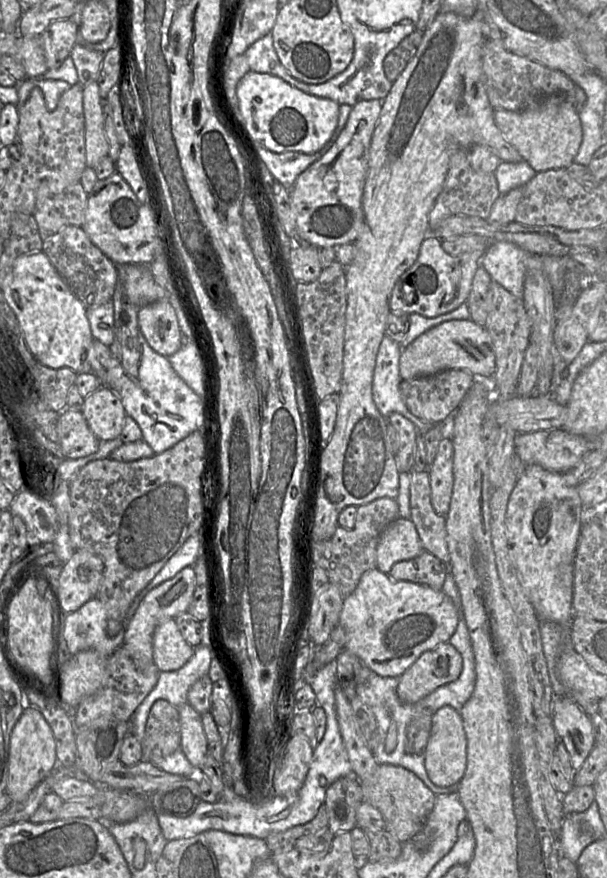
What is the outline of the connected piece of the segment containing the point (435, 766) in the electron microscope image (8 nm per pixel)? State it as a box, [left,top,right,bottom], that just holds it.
[423,706,467,787]

